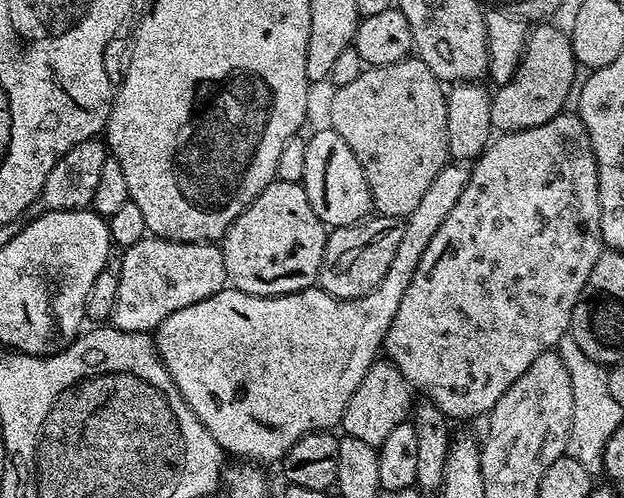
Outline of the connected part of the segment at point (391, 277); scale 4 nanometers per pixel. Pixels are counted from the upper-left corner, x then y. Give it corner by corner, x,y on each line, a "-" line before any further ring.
455,160
449,161
448,165
442,168
442,172
438,172
438,176
434,176
434,181
430,183
428,191
422,195
422,201
418,204
418,208
414,208
414,212
410,212
410,216
403,219
402,240
398,243
398,252
394,252
394,260
390,260
390,268
386,272
386,276
382,276
376,289
371,290
366,296
335,298
319,288
299,290
293,294
279,294
278,296
258,296
235,288
225,288
206,300
198,300
198,304
190,304
190,308
180,308
178,312
170,312
170,316
166,316
166,320
162,320
162,324
157,326
154,331
154,341
160,359
164,362
164,371
170,372
182,400
186,400
186,404
192,409
194,416
198,416
198,420
202,420
202,424
208,429
210,436
214,436
216,443
224,449
225,455
232,457
233,454
236,457
233,459
247,460
252,464
279,463
288,450
294,448
294,444
298,444
298,440
302,440
302,436
328,432
340,426
342,416
346,412
346,404
350,404
350,396
354,396
358,384
362,384
362,376
366,376
366,372
370,372
372,365
378,361
378,355
384,345
384,337
394,320
394,312
398,312
398,304
402,302
402,295
406,292
406,288
410,286
414,268
418,268
418,260
422,260
422,252
426,252
430,240
434,240
434,232
438,232
438,228
442,228
446,216
450,216
454,204
458,204
458,196
462,196
462,188
466,188
469,177
469,167
465,163

